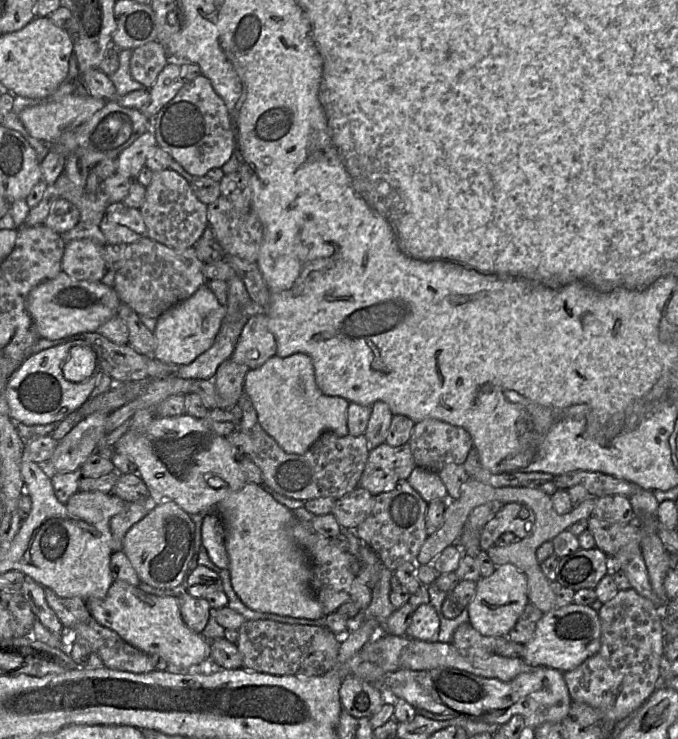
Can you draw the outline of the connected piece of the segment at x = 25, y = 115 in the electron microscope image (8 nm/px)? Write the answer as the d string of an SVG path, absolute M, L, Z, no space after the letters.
M87 92L74 93L56 102L26 107L19 119L31 136L51 144L65 131L87 122L106 103Z

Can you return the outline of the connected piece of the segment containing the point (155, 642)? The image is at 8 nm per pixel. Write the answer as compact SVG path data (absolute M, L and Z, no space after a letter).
M114 580L107 595L102 599L88 599L86 600L86 606L88 608L88 611L90 612L90 615L102 626L109 628L116 632L124 641L129 643L130 645L136 647L137 649L147 653L148 655L152 654L158 654L159 656L163 657L169 667L174 667L178 670L191 670L198 667L198 664L201 664L203 661L206 661L210 657L210 641L205 639L202 634L198 634L193 632L183 621L183 618L181 616L180 608L178 599L174 596L156 596L152 594L148 594L142 590L140 590L135 586L130 585L129 583L122 581L122 580Z

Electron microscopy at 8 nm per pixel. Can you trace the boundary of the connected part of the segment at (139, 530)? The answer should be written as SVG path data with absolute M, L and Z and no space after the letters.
M173 501L162 502L127 532L123 550L141 582L158 589L180 586L195 553L196 525L192 517Z

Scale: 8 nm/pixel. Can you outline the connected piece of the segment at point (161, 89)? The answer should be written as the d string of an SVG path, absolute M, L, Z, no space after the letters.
M168 62L159 73L155 83L147 88L149 89L150 99L139 111L151 121L184 85L185 80L181 76L180 64Z

